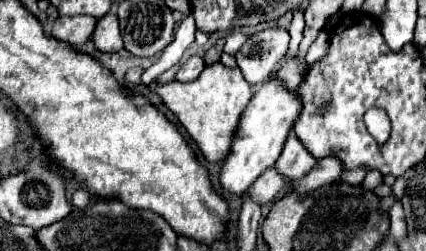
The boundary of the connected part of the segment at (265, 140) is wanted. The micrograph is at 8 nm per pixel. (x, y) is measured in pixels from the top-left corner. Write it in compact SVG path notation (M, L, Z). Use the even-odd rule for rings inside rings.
M277 78L255 88L255 94L249 100L249 106L241 114L231 150L225 156L219 172L219 182L227 192L237 196L243 194L267 168L275 164L299 110L301 110L301 102L297 98L297 92L285 90Z

